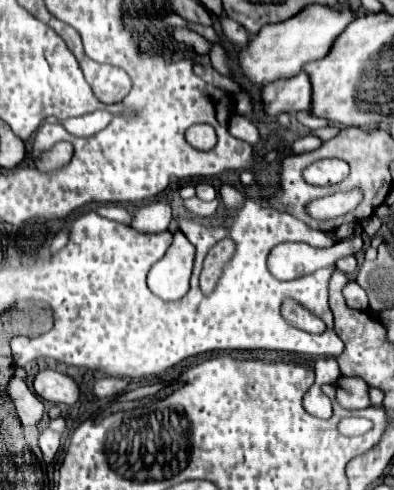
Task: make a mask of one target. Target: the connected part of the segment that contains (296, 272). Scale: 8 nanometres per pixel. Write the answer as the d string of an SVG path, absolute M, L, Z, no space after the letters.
M347 238L347 240L335 242L329 248L319 250L299 242L283 242L271 250L267 258L267 266L277 280L295 280L319 268L329 268L349 252L355 254L361 250L361 244L353 244L353 250L351 250L351 244L353 244L351 238Z

